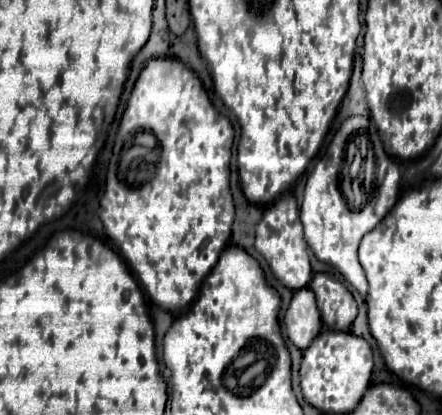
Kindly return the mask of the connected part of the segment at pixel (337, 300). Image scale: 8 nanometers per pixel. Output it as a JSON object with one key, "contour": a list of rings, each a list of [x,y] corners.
{"contour":[[[317,272],[309,288],[317,296],[317,306],[325,326],[349,330],[357,316],[357,304],[345,284],[327,272]]]}

